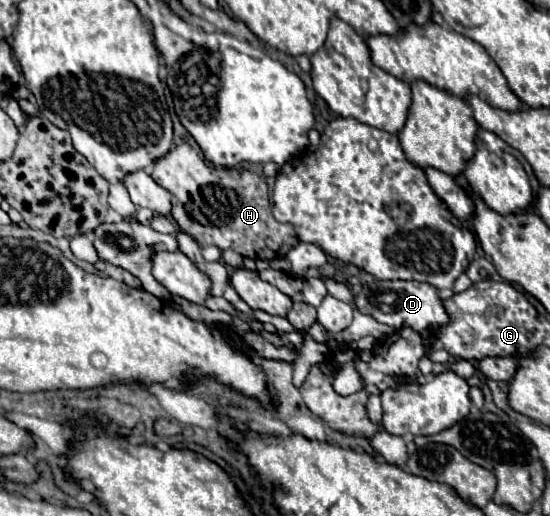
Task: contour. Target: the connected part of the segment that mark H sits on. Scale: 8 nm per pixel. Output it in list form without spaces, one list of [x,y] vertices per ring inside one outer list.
[[[188,143],[176,145],[168,155],[158,159],[152,169],[152,179],[168,189],[176,201],[186,207],[186,201],[196,205],[202,215],[220,229],[222,237],[228,243],[228,249],[234,249],[242,257],[250,259],[276,259],[286,257],[286,253],[298,243],[296,231],[290,223],[278,223],[270,215],[270,199],[268,187],[260,181],[258,173],[246,169],[224,169],[224,167],[210,167],[192,149]]]

